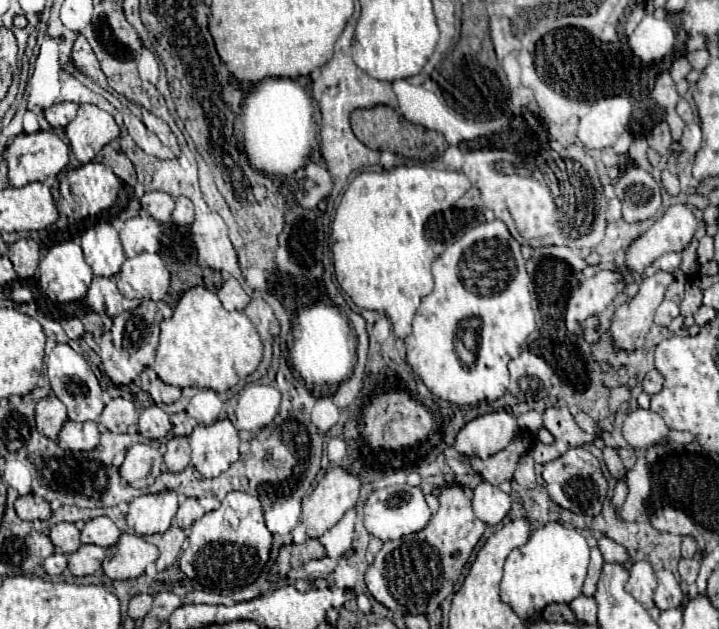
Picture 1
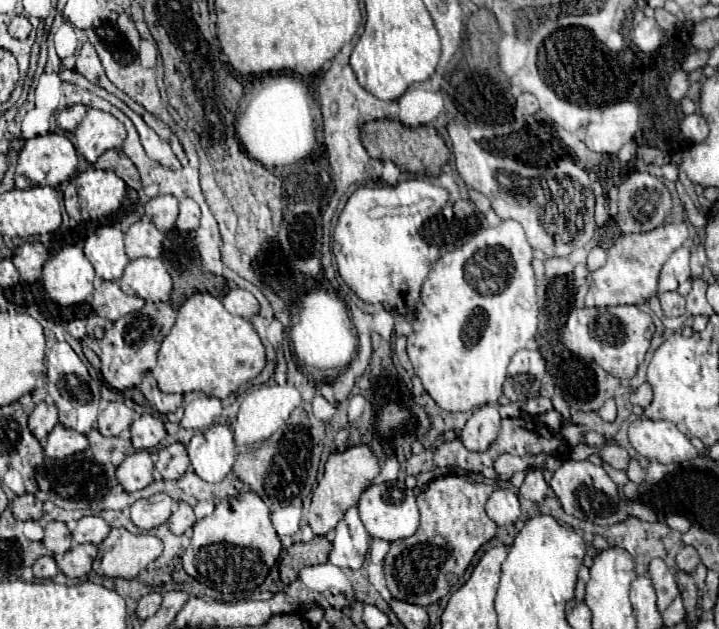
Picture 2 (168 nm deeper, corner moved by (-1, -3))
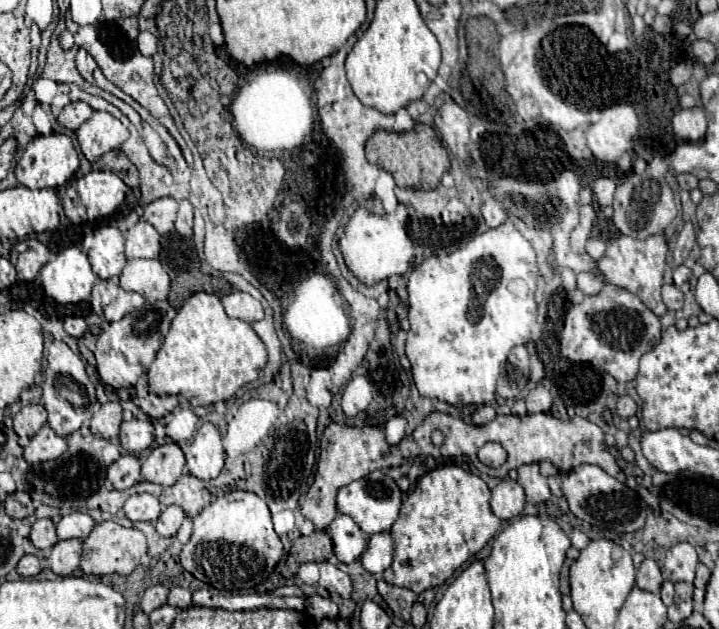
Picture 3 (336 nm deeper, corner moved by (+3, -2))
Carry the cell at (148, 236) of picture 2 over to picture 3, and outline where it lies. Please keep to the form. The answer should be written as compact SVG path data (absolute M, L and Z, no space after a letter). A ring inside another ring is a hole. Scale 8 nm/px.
M139 219L139 223L135 227L131 227L127 233L125 233L125 257L127 261L133 261L133 259L157 259L160 262L159 239L161 235L145 221L145 219ZM139 257L157 257L157 258L139 258Z

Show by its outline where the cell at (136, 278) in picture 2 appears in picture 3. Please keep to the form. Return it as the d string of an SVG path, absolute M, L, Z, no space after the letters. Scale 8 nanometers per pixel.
M133 259L121 271L121 287L135 291L147 301L167 299L169 275L157 259Z

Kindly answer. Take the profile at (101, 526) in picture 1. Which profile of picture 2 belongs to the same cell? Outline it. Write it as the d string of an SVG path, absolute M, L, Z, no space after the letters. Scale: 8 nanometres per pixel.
M83 516L77 520L75 530L71 532L73 542L83 544L83 542L91 542L91 544L101 544L103 538L107 536L111 528L107 526L107 522L99 516Z

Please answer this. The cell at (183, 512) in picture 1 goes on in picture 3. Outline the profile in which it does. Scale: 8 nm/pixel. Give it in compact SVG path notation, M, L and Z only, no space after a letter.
M169 505L169 507L163 507L159 519L157 519L157 533L163 535L163 537L173 537L181 523L185 519L185 511L179 507L179 505Z

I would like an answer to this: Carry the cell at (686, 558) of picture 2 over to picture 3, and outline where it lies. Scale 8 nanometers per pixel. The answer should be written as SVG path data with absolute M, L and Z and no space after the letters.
M677 543L667 551L663 575L667 581L687 581L693 583L695 567L697 567L697 553L689 543Z

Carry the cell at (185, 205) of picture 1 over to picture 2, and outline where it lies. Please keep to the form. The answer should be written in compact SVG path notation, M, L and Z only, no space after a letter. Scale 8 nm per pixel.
M185 198L179 202L179 218L177 218L177 228L179 230L197 230L199 228L199 218L201 218L201 210L199 206L191 200Z

